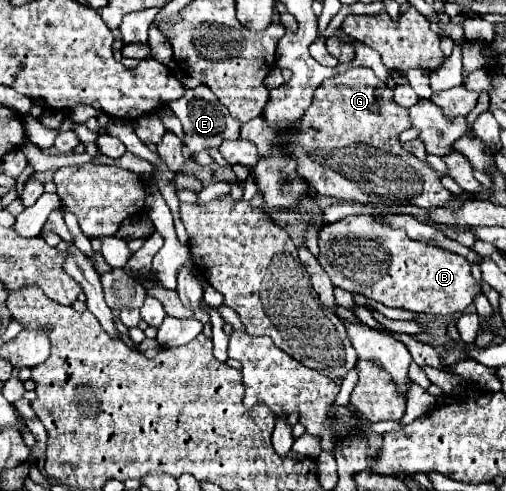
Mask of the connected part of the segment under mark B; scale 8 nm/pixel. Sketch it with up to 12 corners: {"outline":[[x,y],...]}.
{"outline":[[374,216],[318,234],[334,286],[446,316],[480,284],[468,260]]}

